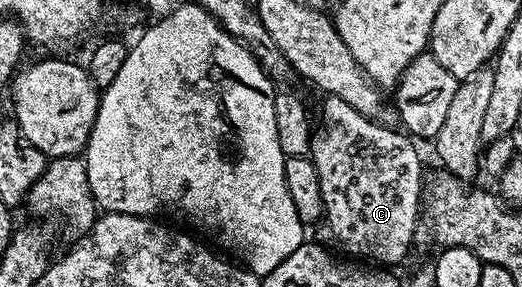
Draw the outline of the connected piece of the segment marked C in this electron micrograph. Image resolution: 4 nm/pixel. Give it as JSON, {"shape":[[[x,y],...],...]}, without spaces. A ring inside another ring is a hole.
{"shape":[[[326,96],[321,100],[322,115],[319,116],[318,122],[316,118],[308,157],[316,168],[316,174],[320,176],[320,227],[322,226],[323,236],[327,238],[325,241],[335,242],[343,250],[341,253],[351,259],[394,268],[390,266],[405,260],[406,253],[414,242],[414,225],[417,224],[418,218],[420,222],[424,177],[422,158],[413,146],[415,143],[405,133],[397,129],[389,130],[386,126],[377,126],[379,123],[375,119],[365,118],[360,112],[356,112],[356,108],[352,108],[352,104],[344,104],[340,96]]]}

